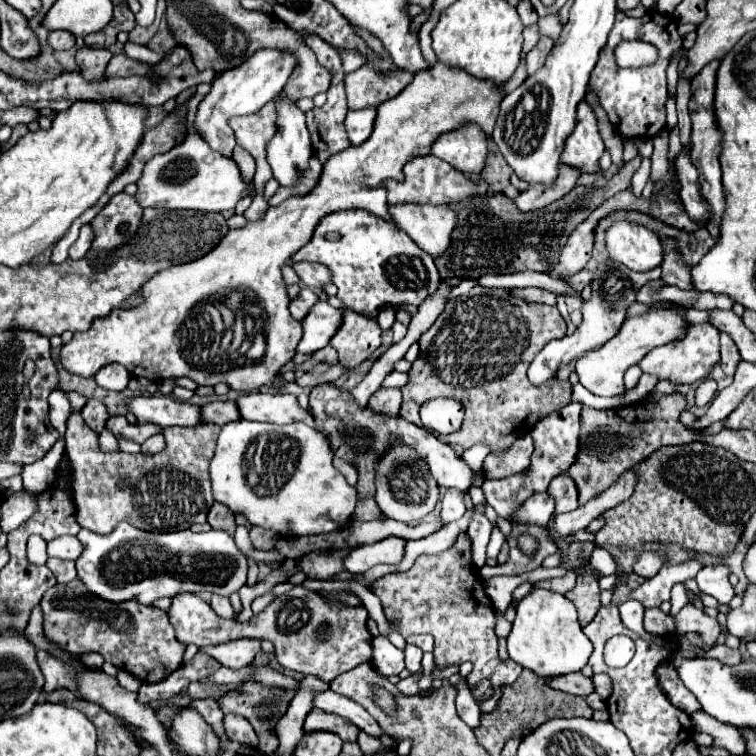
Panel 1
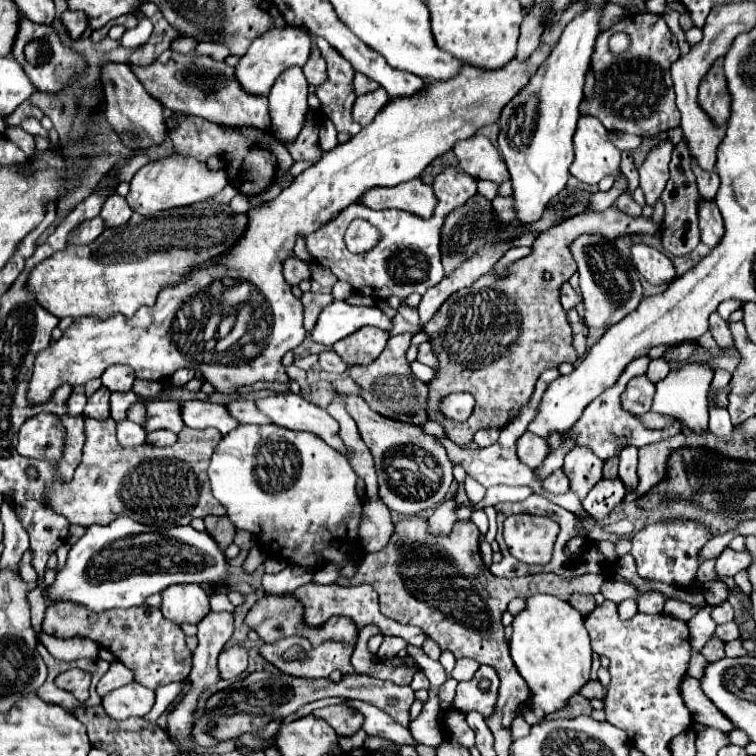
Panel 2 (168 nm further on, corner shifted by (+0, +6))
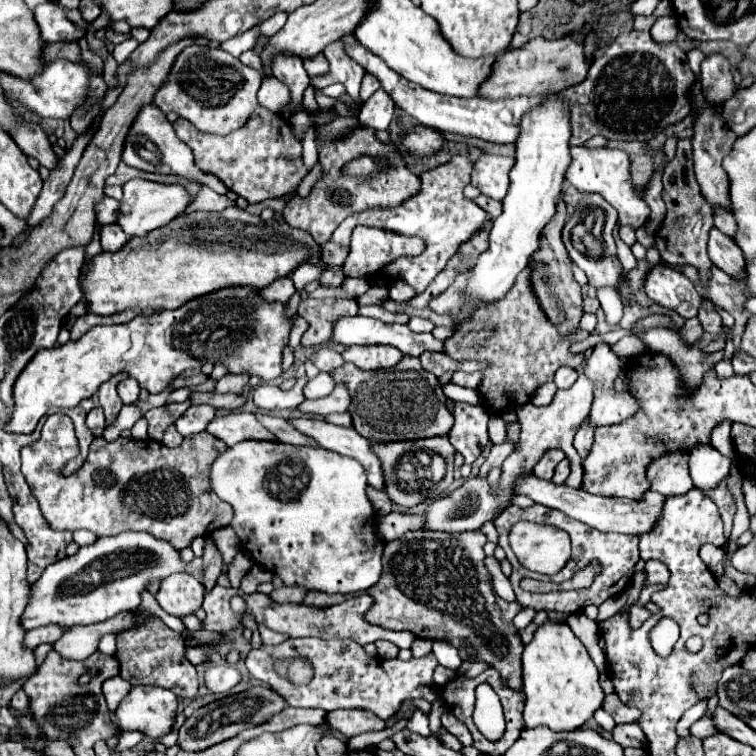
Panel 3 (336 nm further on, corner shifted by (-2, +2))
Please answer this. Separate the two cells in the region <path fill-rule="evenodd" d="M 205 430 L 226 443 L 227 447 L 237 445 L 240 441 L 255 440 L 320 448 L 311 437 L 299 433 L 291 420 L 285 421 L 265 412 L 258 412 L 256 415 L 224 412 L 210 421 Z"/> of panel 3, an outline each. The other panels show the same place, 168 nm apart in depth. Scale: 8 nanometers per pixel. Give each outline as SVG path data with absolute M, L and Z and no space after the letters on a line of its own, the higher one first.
M224 412L210 421L205 430L226 443L227 447L247 440L279 442L278 438L258 421L255 414L247 412Z
M258 412L256 416L258 421L278 438L279 442L301 447L320 448L320 445L316 441L311 440L311 437L299 433L298 429L291 424L291 420L285 421L283 418L281 419L265 412Z

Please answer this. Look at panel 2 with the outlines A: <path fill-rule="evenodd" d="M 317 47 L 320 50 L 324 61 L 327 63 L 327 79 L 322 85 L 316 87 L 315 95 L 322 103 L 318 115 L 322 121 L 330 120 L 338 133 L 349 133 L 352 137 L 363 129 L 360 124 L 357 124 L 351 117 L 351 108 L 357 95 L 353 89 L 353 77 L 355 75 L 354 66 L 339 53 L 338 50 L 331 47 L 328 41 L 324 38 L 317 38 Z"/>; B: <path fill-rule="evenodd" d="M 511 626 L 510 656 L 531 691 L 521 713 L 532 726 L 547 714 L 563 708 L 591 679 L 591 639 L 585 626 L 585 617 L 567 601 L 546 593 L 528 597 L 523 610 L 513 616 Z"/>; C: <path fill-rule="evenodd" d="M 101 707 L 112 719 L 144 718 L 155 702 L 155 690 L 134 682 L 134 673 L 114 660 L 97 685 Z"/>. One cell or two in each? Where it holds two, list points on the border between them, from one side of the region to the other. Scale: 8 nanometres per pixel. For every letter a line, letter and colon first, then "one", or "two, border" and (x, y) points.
A: one
B: one
C: two, border (133, 682), (130, 681), (113, 688), (101, 697)

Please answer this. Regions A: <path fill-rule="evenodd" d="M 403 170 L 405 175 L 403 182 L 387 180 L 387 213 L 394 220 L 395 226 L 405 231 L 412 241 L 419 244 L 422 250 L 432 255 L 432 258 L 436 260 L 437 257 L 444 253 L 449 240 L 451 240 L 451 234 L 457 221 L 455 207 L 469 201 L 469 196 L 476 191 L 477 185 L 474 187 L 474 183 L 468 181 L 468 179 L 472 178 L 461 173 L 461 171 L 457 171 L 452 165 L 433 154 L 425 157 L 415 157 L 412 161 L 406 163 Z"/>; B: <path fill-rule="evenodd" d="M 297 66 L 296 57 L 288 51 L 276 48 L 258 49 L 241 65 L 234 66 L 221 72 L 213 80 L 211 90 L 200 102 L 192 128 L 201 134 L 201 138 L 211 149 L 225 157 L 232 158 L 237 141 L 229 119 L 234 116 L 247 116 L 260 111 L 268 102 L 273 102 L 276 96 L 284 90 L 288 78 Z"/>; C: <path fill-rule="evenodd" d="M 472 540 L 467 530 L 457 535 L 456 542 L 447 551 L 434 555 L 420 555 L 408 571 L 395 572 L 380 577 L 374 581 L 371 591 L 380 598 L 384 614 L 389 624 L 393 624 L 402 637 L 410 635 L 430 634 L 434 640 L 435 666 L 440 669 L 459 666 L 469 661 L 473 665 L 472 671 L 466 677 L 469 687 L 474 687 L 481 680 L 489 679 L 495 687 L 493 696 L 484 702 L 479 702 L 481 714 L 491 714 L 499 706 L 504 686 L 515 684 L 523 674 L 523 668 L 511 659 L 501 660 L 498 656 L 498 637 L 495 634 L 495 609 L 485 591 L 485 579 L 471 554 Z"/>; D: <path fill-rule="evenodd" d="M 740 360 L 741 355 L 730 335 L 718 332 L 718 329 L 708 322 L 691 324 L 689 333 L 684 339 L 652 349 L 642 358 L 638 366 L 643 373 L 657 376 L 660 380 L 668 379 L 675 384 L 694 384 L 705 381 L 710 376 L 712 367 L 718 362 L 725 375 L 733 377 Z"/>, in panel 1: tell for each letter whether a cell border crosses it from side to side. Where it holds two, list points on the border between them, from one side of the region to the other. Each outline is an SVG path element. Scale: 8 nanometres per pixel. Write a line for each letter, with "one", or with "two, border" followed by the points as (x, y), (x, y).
A: two, border (387, 204), (415, 202), (436, 205), (447, 204), (454, 207)
B: one
C: one
D: two, border (720, 332), (718, 335), (719, 362)

